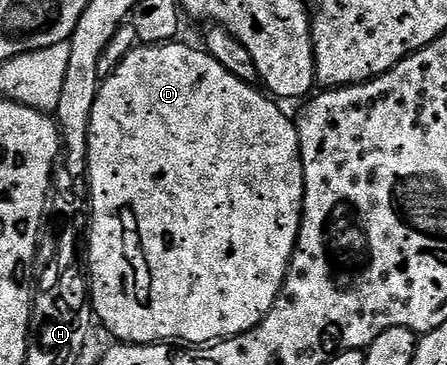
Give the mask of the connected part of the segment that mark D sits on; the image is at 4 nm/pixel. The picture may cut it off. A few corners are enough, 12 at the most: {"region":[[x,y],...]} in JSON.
{"region":[[134,48],[91,110],[91,303],[208,346],[275,306],[294,117]]}

